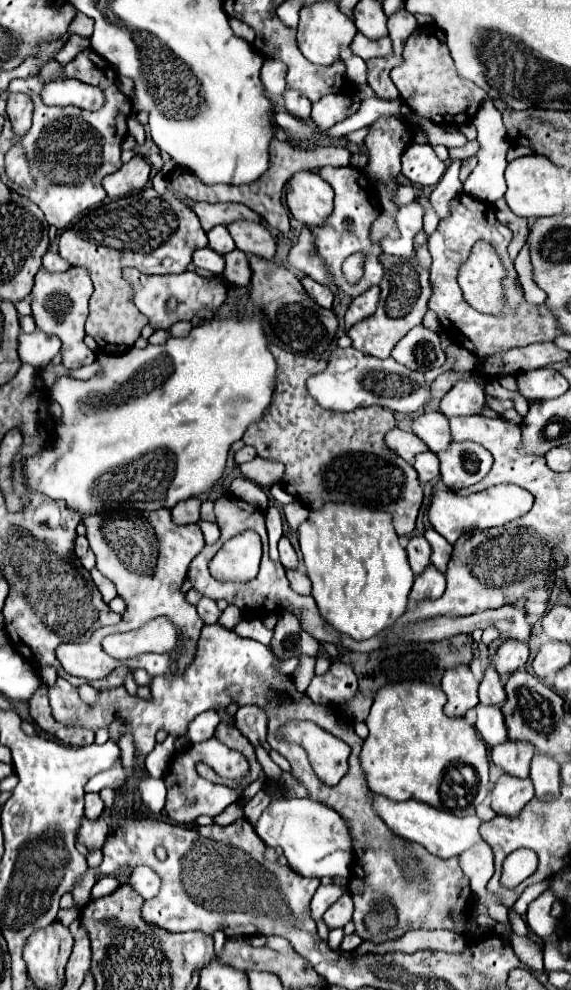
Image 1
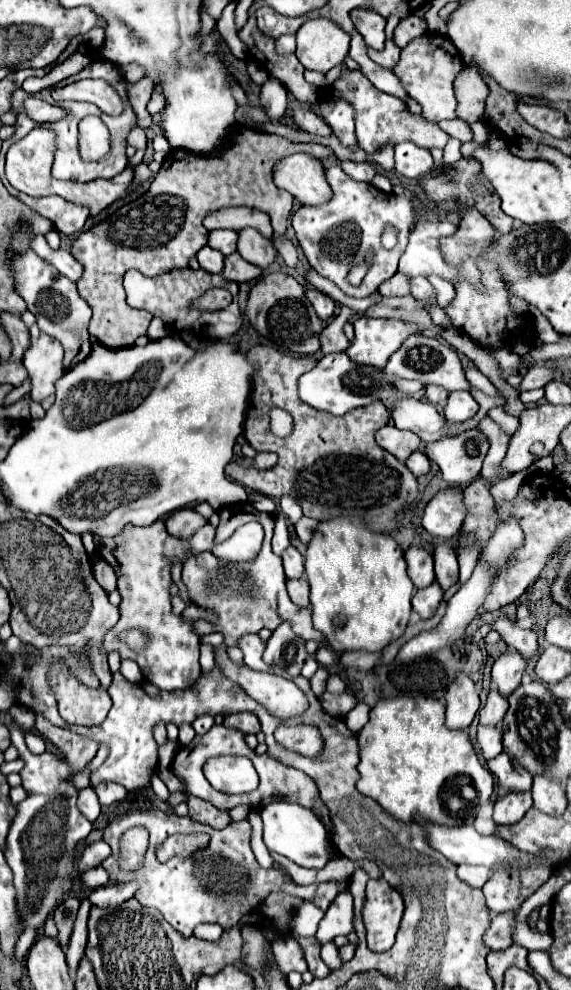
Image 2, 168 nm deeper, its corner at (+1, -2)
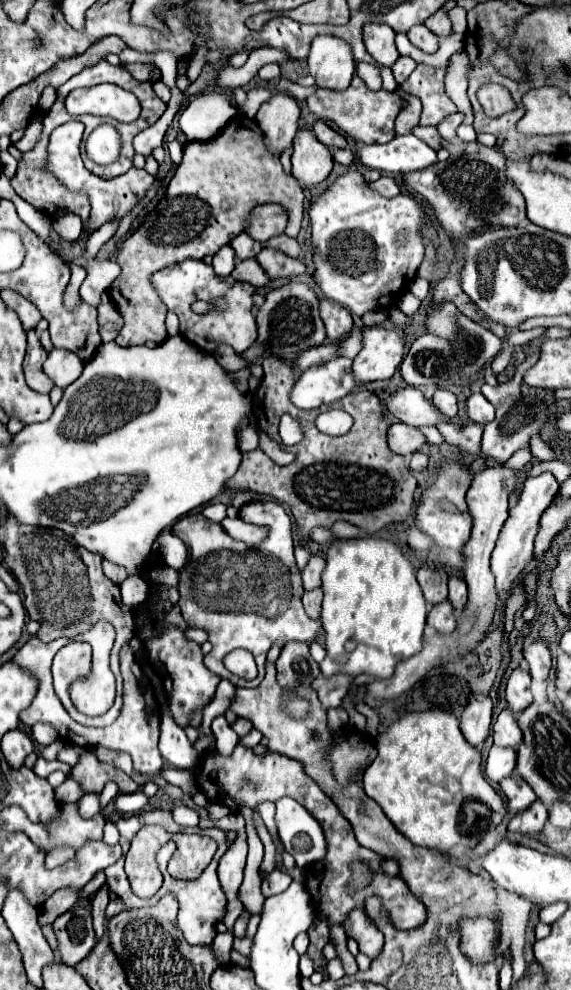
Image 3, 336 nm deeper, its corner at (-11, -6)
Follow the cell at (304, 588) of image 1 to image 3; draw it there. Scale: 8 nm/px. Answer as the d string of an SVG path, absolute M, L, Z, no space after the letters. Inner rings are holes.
M314 589L314 591L306 591L302 597L304 609L312 619L320 619L320 603L322 603L322 589Z

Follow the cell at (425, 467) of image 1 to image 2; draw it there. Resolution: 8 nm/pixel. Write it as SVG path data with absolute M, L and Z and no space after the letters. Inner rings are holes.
M414 451L414 453L406 459L406 467L408 467L416 477L422 477L422 475L426 475L426 473L430 471L430 461L428 461L428 457L426 457L424 453Z

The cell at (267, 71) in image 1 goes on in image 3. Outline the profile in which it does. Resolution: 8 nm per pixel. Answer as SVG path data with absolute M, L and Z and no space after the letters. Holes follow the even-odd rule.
M274 93L256 113L256 123L264 133L266 147L280 155L284 149L292 147L292 139L298 131L300 107L286 93Z

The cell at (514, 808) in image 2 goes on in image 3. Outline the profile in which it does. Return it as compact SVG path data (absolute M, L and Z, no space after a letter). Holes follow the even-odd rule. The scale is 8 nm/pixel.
M536 799L524 813L518 813L512 817L512 821L508 823L508 831L520 833L520 835L540 833L546 819L548 819L548 809Z

